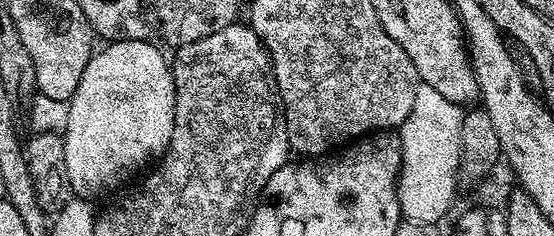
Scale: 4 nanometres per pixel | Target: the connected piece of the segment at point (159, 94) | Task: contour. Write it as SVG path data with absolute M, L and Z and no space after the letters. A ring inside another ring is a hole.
M149 39L145 40L116 40L107 43L106 48L99 47L94 55L90 57L88 66L84 66L84 75L80 77L80 86L76 86L76 94L72 94L69 100L70 113L68 114L67 126L64 131L64 162L68 166L68 182L70 191L78 198L93 198L101 192L106 192L109 188L118 188L133 172L138 172L146 163L157 161L162 153L166 151L172 138L174 129L174 98L176 95L176 85L174 83L174 70L168 56L165 56L156 45L150 44Z

